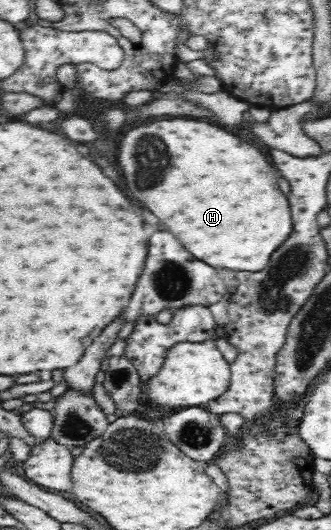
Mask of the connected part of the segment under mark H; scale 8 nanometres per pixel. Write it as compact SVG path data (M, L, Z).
M173 117L129 129L119 141L117 165L129 193L145 203L197 259L211 267L261 271L271 253L291 235L289 203L279 191L275 167L259 149L205 120Z

